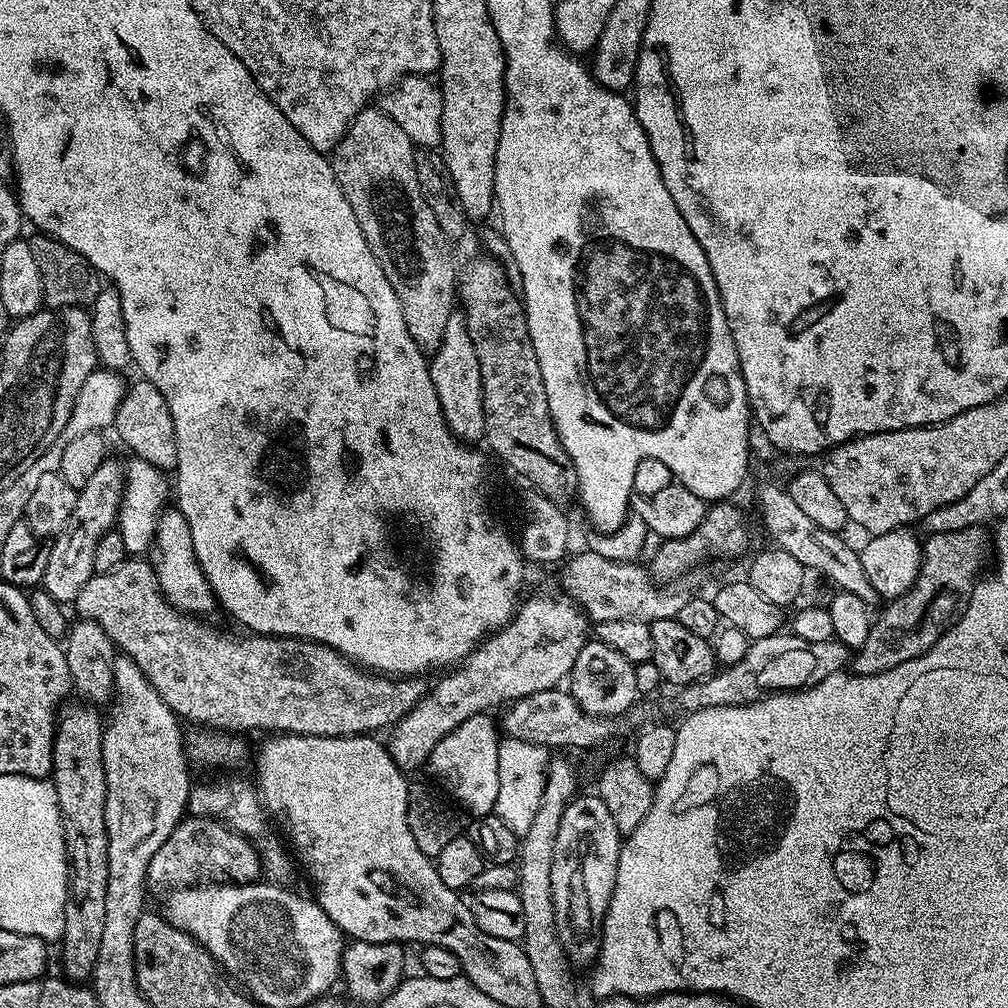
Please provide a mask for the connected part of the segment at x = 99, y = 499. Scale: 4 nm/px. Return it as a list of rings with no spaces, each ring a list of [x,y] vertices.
[[[105,458],[100,466],[98,466],[98,470],[95,471],[94,475],[90,477],[90,482],[86,482],[86,486],[82,489],[79,489],[76,494],[76,505],[74,506],[74,510],[72,511],[72,515],[67,517],[63,521],[64,524],[64,533],[61,534],[60,537],[57,538],[56,541],[51,541],[49,550],[48,550],[48,561],[46,562],[46,574],[44,575],[44,579],[42,581],[42,587],[45,592],[49,592],[55,600],[61,606],[67,605],[68,603],[75,601],[76,595],[80,593],[82,590],[82,586],[86,586],[86,582],[90,582],[90,578],[94,575],[92,567],[94,566],[94,550],[98,546],[98,538],[102,538],[102,534],[106,534],[107,532],[113,531],[114,525],[117,523],[118,517],[120,515],[120,500],[124,497],[124,468],[122,464],[119,464],[116,460],[111,460],[111,458]]]

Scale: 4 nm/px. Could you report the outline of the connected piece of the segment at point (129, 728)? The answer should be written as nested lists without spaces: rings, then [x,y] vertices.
[[[120,654],[113,659],[112,665],[114,666],[114,686],[116,687],[114,693],[114,700],[116,704],[116,710],[112,714],[112,718],[110,722],[106,724],[106,729],[104,731],[104,745],[102,746],[102,758],[104,759],[104,769],[106,770],[106,822],[110,822],[110,826],[116,826],[116,822],[120,824],[124,818],[126,818],[126,824],[128,824],[128,818],[166,818],[166,824],[168,824],[168,828],[170,831],[174,831],[176,825],[180,823],[182,817],[185,815],[187,806],[188,806],[188,794],[190,791],[190,783],[188,784],[188,768],[190,769],[190,761],[186,755],[186,736],[185,733],[180,733],[180,724],[181,721],[178,719],[175,712],[173,712],[170,706],[166,706],[166,702],[162,702],[162,698],[158,694],[156,690],[154,690],[153,686],[149,681],[145,678],[140,670],[138,670],[138,666],[134,663],[134,661],[126,655]]]

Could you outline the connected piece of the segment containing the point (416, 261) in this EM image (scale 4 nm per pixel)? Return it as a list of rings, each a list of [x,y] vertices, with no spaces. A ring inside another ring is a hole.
[[[365,110],[359,112],[355,120],[352,121],[352,125],[348,127],[348,133],[344,135],[343,139],[340,140],[339,144],[336,145],[334,151],[331,153],[330,163],[336,175],[338,186],[344,189],[346,198],[350,202],[350,208],[354,210],[354,216],[358,219],[358,226],[362,228],[363,237],[366,238],[371,253],[378,258],[379,265],[382,266],[383,273],[386,274],[386,278],[390,282],[390,286],[402,306],[402,318],[406,318],[406,330],[410,330],[410,334],[414,338],[414,342],[419,346],[421,352],[431,354],[437,352],[442,346],[446,323],[449,322],[450,314],[456,308],[455,298],[458,290],[458,274],[454,262],[455,259],[447,254],[447,252],[443,252],[442,246],[440,245],[440,233],[444,232],[449,239],[457,240],[457,238],[463,236],[466,226],[468,226],[468,220],[456,201],[455,192],[452,188],[452,180],[449,178],[449,168],[443,160],[443,155],[438,152],[424,152],[420,154],[422,156],[416,162],[416,156],[412,153],[414,151],[412,139],[404,133],[402,126],[395,124],[383,110],[371,111]]]

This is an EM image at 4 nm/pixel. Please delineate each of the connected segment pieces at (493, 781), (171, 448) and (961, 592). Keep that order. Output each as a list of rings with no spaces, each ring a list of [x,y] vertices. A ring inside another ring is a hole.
[[[477,714],[466,718],[466,722],[462,722],[453,732],[446,734],[446,738],[438,741],[428,758],[427,767],[433,768],[440,775],[440,784],[449,793],[444,792],[457,805],[465,804],[472,811],[473,817],[495,813],[498,802],[498,750],[501,739],[497,721],[495,724],[488,714]]]
[[[143,378],[129,383],[124,390],[124,397],[118,406],[114,432],[120,435],[120,440],[132,451],[137,460],[150,462],[150,466],[161,470],[175,469],[178,462],[178,442],[174,422],[170,414],[170,406],[166,406],[166,398],[160,391]]]
[[[977,526],[931,534],[928,541],[923,541],[920,569],[914,582],[902,595],[889,599],[879,609],[880,617],[873,619],[866,642],[851,657],[850,668],[855,675],[876,676],[894,666],[902,666],[902,662],[925,656],[960,619],[981,579],[980,567],[990,556],[990,536],[984,531]]]

